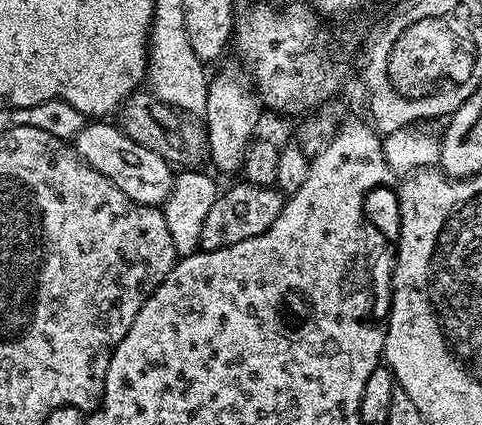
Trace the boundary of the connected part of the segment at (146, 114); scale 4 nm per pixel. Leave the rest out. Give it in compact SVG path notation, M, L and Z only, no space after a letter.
M139 90L130 95L118 109L116 123L128 138L132 138L132 142L152 150L152 154L160 154L160 158L172 166L198 166L201 160L207 159L205 127L197 119L187 118L177 108L160 102L149 90Z

